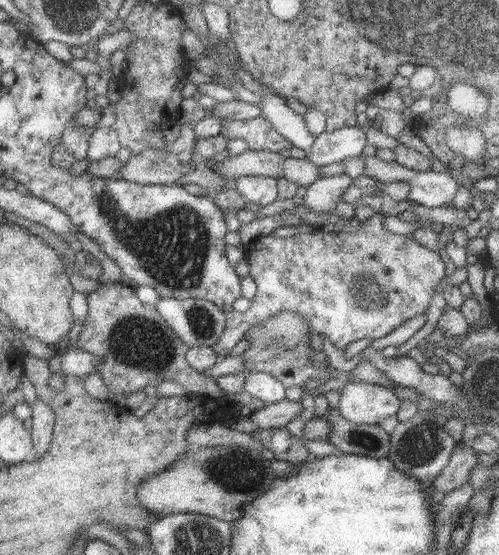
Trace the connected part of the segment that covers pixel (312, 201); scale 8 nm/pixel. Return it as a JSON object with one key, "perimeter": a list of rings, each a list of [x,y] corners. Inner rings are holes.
{"perimeter":[[[338,175],[319,177],[314,183],[306,187],[303,196],[303,206],[309,211],[317,213],[331,212],[341,202],[341,196],[352,184],[350,176]]]}

